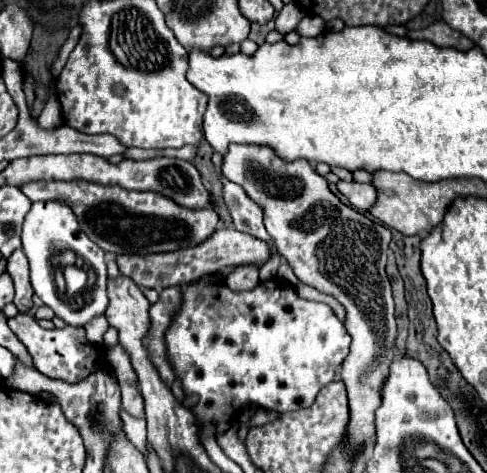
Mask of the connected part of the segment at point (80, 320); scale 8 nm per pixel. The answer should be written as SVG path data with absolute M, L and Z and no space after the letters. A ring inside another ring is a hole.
M33 202L31 210L23 222L23 252L29 260L29 278L35 294L47 304L59 318L69 326L85 326L95 316L106 311L109 300L107 296L107 264L105 252L83 234L73 210L63 202ZM71 250L75 254L75 266L87 272L87 284L73 296L67 296L63 286L63 274L57 274L57 254Z

